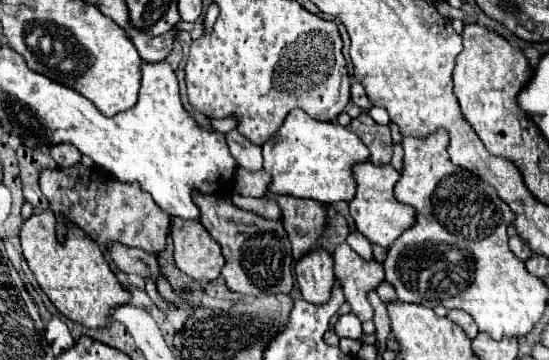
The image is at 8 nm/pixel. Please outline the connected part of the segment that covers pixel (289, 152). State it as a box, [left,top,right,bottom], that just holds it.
[263,110,369,204]

